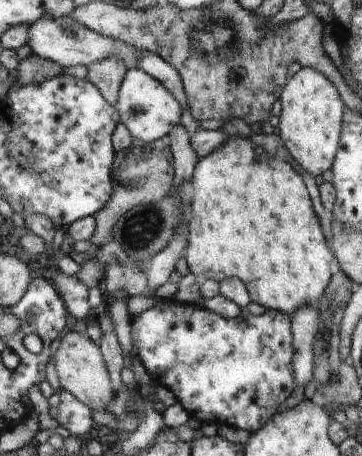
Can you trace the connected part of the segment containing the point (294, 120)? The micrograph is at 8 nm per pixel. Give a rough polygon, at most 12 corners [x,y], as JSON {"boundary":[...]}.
{"boundary":[[300,68],[284,86],[280,145],[310,176],[332,168],[344,104]]}

